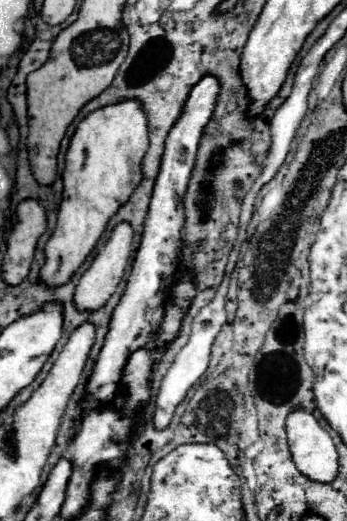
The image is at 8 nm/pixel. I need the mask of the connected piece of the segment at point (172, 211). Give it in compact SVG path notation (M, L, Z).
M204 75L190 91L182 115L176 119L174 127L170 129L166 137L166 149L162 155L162 165L156 177L154 185L154 195L150 201L150 211L146 217L144 233L140 247L136 251L136 259L132 265L132 273L126 285L126 291L120 299L120 303L114 309L112 321L110 321L110 331L106 335L104 347L98 355L98 361L94 365L94 373L88 381L88 395L86 399L96 399L100 403L110 403L114 393L116 393L116 383L120 381L122 367L126 365L126 359L142 347L152 333L154 333L154 313L158 307L164 305L166 301L166 291L170 287L170 277L176 275L178 271L178 251L182 245L182 229L184 229L184 193L190 181L190 173L194 169L196 161L196 151L200 145L200 137L204 133L204 127L212 119L214 107L216 107L216 97L220 93L220 83L214 75Z

